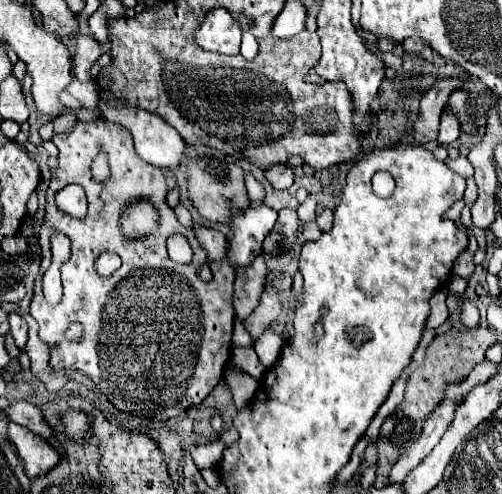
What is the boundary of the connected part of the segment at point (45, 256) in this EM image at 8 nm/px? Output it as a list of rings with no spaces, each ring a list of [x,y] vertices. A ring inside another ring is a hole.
[[[78,120],[74,130],[68,134],[56,134],[52,142],[58,146],[58,166],[52,170],[52,180],[46,192],[46,218],[48,222],[40,228],[40,246],[42,246],[42,264],[40,274],[36,278],[36,290],[30,304],[32,318],[40,324],[40,340],[50,346],[50,366],[54,370],[84,370],[88,378],[100,388],[102,394],[108,396],[108,400],[122,412],[138,414],[144,418],[154,420],[168,420],[178,416],[190,406],[198,406],[222,380],[224,368],[230,360],[232,350],[232,332],[234,332],[234,308],[232,308],[232,286],[234,286],[234,268],[226,262],[210,262],[214,278],[210,282],[202,282],[196,274],[198,266],[208,262],[206,252],[200,248],[200,244],[194,238],[192,228],[184,228],[176,216],[174,210],[166,204],[166,178],[160,168],[144,162],[132,144],[132,136],[122,128],[106,120],[92,120],[82,122]],[[106,152],[108,154],[108,166],[110,176],[104,182],[98,182],[92,176],[92,162],[94,158]],[[66,184],[80,184],[86,190],[88,196],[88,214],[84,218],[74,218],[70,214],[64,214],[58,210],[54,196],[58,190],[62,190]],[[138,200],[148,200],[156,212],[158,212],[158,228],[150,236],[142,238],[126,238],[122,232],[122,216],[128,206],[132,206]],[[62,232],[72,242],[72,254],[62,264],[62,284],[64,284],[64,296],[58,304],[48,304],[42,294],[42,276],[46,274],[52,250],[50,250],[50,234]],[[172,234],[182,234],[190,244],[194,244],[194,262],[190,264],[174,264],[168,258],[166,252],[166,240]],[[110,250],[116,252],[122,258],[122,266],[112,276],[98,276],[94,272],[94,260],[100,252]],[[72,322],[84,324],[84,334],[80,340],[68,340],[64,332]]]

